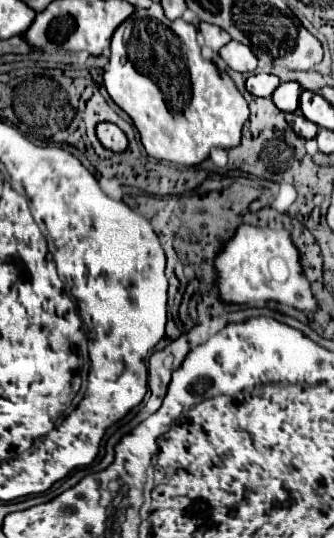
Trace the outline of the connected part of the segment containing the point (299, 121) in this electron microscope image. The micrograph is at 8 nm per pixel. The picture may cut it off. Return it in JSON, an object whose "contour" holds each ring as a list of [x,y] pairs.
{"contour":[[[293,111],[287,115],[287,123],[293,127],[293,131],[297,131],[297,135],[301,135],[303,139],[313,139],[317,135],[317,125],[309,123],[299,111]]]}

